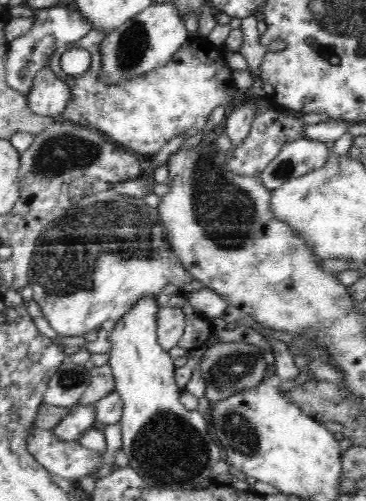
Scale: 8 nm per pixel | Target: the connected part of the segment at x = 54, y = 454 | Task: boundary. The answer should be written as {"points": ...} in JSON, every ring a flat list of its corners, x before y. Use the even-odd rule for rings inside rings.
{"points":[[33,428,31,436,28,438,28,450,40,461,41,466,51,471,53,478,61,476,74,483,104,464,104,454,94,454,92,450,82,448,78,442,61,441,54,435,53,429,35,430]]}

